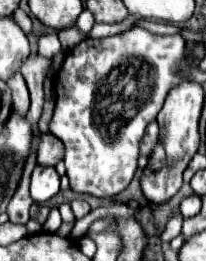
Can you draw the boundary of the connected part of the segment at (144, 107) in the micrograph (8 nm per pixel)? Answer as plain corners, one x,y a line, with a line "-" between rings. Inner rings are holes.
142,28
102,40
86,38
66,54
56,74
56,108
50,132
64,142
72,192
104,198
122,192
132,182
146,126
156,120
170,88
188,74
184,56
186,44
180,34
158,36

